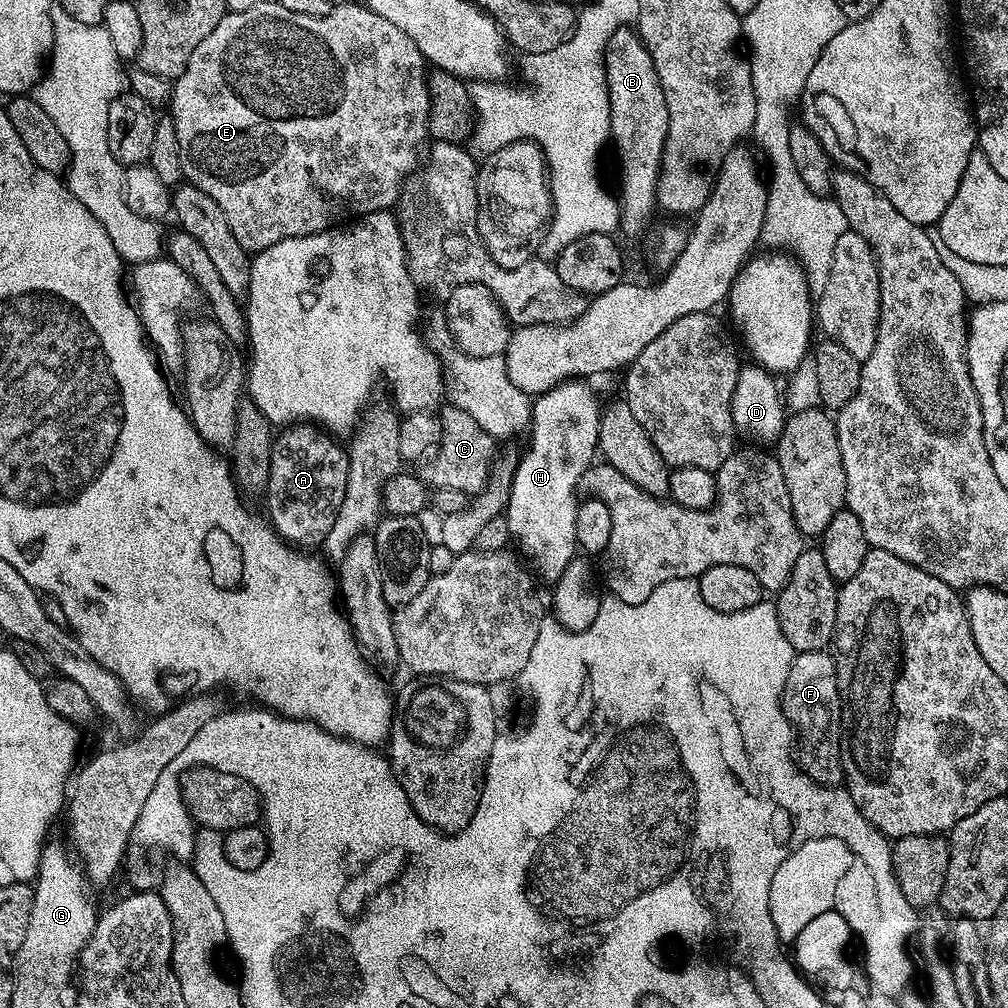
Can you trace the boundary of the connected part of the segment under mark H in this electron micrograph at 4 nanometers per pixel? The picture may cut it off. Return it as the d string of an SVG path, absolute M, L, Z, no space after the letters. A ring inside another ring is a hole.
M570 379L535 397L530 421L532 437L524 456L522 452L516 461L516 473L512 475L512 488L508 492L506 519L509 537L541 581L559 580L578 552L578 499L574 494L581 474L592 467L597 455L602 415L595 394L584 384L587 383L583 379Z

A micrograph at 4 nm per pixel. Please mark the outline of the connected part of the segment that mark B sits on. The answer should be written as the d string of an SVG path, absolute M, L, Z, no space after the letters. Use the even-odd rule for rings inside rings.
M631 27L619 28L617 32L612 33L608 48L604 52L604 69L606 70L606 82L608 83L608 97L610 98L610 148L616 151L616 168L620 171L620 192L618 188L618 199L620 202L620 222L619 231L625 232L628 236L636 236L648 224L648 219L652 216L652 211L657 211L656 187L660 177L660 165L664 163L664 143L668 137L668 111L666 110L666 94L658 82L658 70L654 70L654 62L642 42L639 31Z

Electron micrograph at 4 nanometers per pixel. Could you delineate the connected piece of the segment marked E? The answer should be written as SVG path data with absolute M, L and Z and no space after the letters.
M262 2L258 6L250 6L250 10L228 12L220 19L218 26L214 26L214 30L210 30L210 34L206 34L198 46L194 46L194 54L190 54L186 70L174 81L170 115L174 130L178 130L183 179L210 194L210 198L222 206L222 214L226 214L226 222L230 222L230 230L234 230L234 238L238 238L238 242L250 254L266 250L286 238L313 236L315 232L326 232L349 218L391 209L400 199L400 189L406 177L417 171L422 160L419 148L423 149L424 140L429 139L429 71L424 56L418 46L414 46L414 38L402 34L394 22L386 22L382 14L374 14L374 10L362 2L337 3L325 16L294 14L294 10L286 10L286 6L279 2Z

